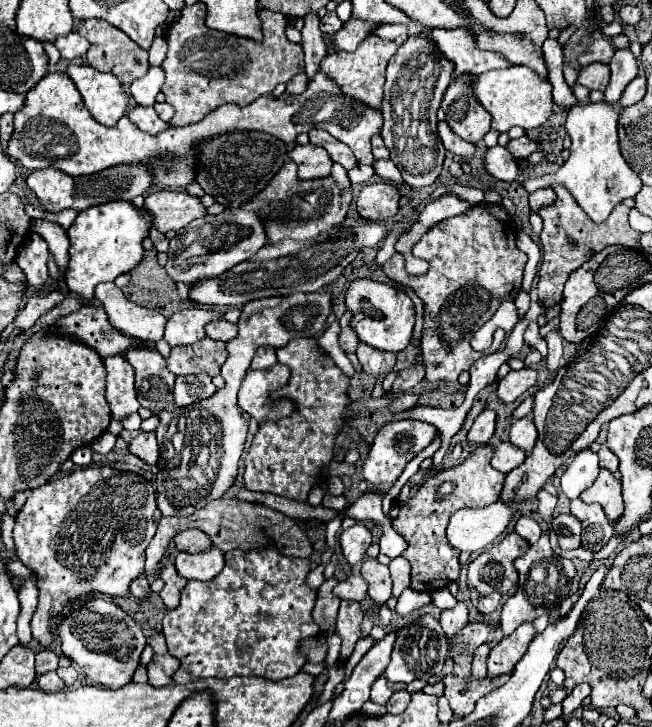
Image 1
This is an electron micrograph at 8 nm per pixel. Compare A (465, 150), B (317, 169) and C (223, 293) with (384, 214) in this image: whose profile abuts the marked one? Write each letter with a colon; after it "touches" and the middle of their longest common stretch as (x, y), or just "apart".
A: apart
B: apart
C: touches (373, 220)

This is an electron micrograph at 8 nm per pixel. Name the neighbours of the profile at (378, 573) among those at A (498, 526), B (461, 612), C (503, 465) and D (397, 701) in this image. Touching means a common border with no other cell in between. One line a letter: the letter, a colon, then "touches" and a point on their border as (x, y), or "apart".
A: apart
B: apart
C: apart
D: apart

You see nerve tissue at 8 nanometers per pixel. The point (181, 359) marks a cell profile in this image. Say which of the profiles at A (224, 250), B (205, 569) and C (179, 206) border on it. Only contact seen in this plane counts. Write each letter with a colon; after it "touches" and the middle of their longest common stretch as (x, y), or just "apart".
A: apart
B: apart
C: apart

